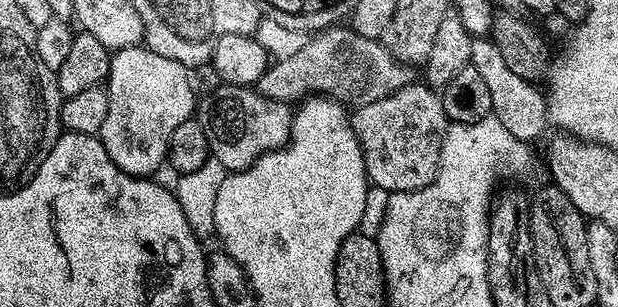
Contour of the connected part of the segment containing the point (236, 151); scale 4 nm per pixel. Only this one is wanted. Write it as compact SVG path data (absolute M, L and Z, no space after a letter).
M235 84L227 87L228 95L216 106L212 119L207 119L208 149L225 171L239 172L248 169L270 150L287 147L292 136L293 111L285 103L262 98L255 89Z

